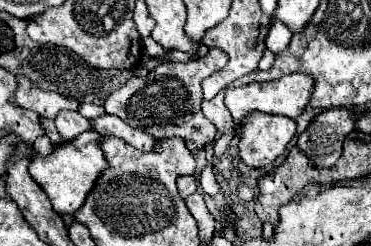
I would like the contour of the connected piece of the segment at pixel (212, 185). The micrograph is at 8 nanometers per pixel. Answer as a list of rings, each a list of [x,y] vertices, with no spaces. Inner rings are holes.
[[[207,164],[199,179],[200,185],[203,188],[203,192],[211,197],[217,195],[220,190],[220,186],[215,179],[212,169],[213,165]]]

